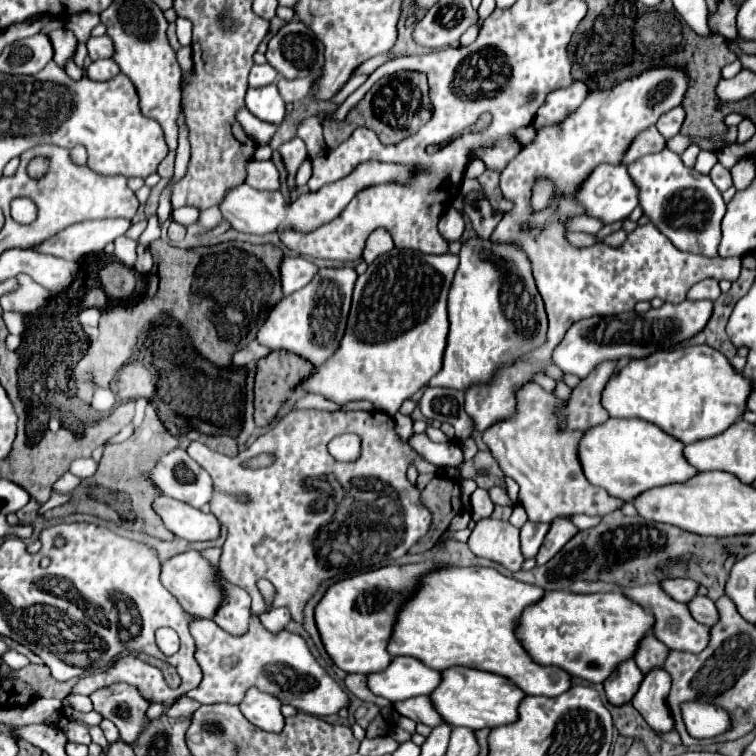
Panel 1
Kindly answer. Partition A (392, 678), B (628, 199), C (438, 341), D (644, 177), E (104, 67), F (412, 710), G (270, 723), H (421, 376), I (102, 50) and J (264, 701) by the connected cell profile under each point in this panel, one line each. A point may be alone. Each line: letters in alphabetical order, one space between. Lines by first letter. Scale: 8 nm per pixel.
A
B
C H
D
E
F
G J
I

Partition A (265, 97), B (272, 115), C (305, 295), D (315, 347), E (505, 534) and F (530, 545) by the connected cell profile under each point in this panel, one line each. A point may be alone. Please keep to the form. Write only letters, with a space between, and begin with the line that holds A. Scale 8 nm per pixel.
A B
C D
E
F

